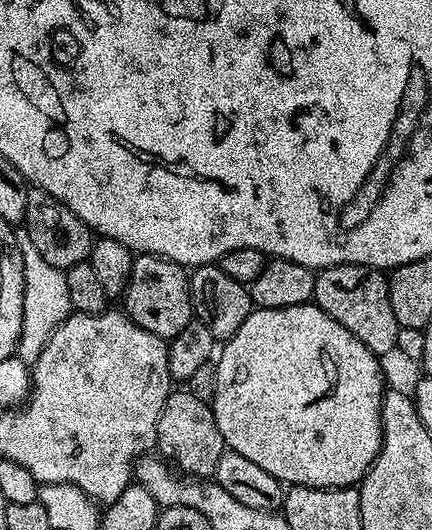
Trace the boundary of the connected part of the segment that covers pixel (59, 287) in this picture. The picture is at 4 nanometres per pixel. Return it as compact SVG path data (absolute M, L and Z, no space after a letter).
M24 228L16 231L17 247L23 256L23 276L25 291L23 292L23 328L17 341L16 357L26 364L37 361L43 352L47 340L64 324L73 310L71 296L67 296L67 280L65 271L47 264L43 256L39 256L35 244L31 244L31 236Z

